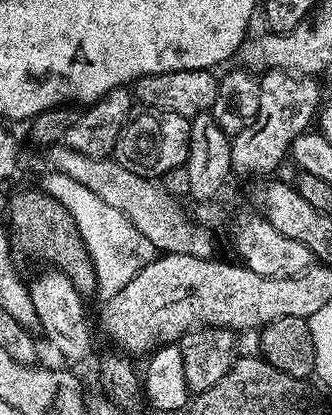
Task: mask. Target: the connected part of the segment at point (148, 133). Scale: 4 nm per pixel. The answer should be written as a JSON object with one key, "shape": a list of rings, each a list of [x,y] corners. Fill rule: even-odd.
{"shape":[[[145,109],[140,113],[144,114],[137,113],[124,123],[116,141],[114,157],[122,164],[122,168],[130,168],[130,172],[143,178],[158,180],[170,172],[170,168],[178,168],[187,163],[192,123],[174,112]]]}

